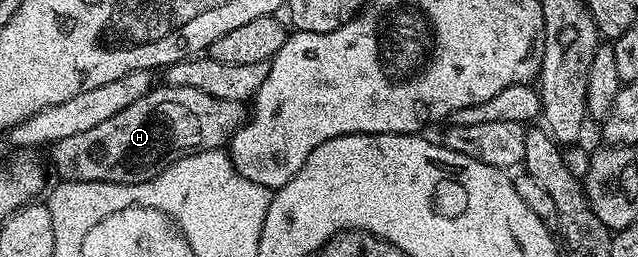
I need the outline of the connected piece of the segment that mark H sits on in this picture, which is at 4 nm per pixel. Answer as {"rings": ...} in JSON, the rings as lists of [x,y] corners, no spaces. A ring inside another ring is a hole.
{"rings":[[[160,85],[160,89],[153,87],[137,103],[129,103],[125,111],[117,111],[117,115],[97,123],[97,127],[50,146],[56,178],[118,185],[145,183],[188,153],[223,149],[245,120],[242,104],[205,95],[197,87]]]}

